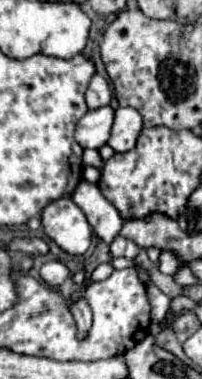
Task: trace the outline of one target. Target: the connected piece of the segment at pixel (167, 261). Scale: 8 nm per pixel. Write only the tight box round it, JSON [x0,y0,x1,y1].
[160,251,184,275]

